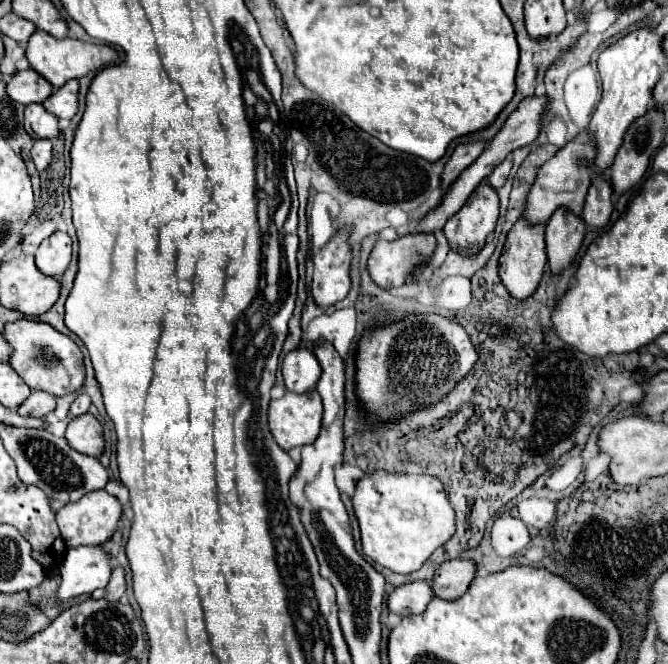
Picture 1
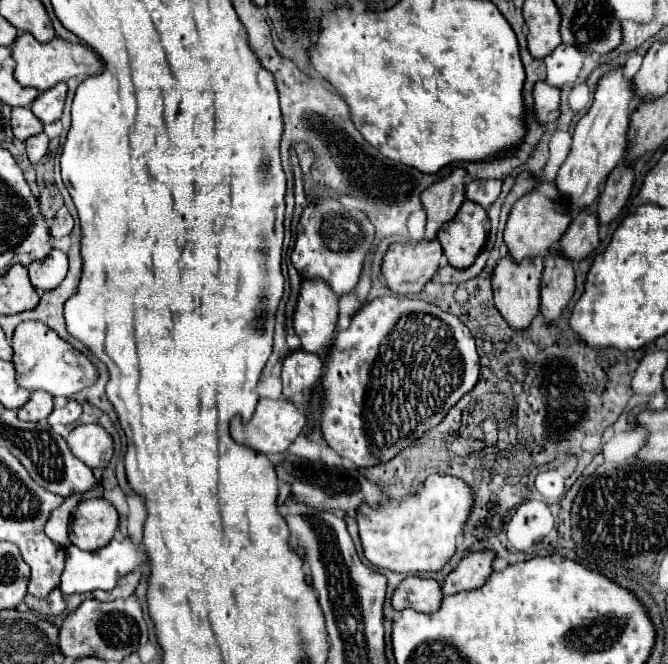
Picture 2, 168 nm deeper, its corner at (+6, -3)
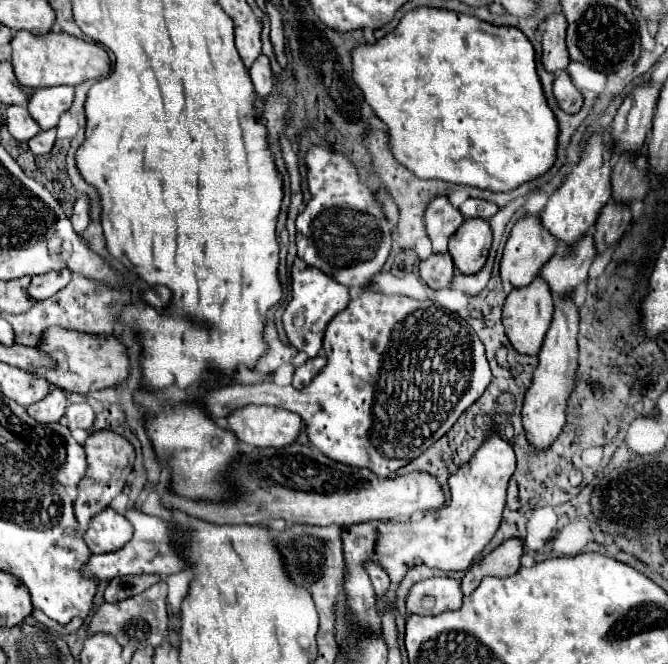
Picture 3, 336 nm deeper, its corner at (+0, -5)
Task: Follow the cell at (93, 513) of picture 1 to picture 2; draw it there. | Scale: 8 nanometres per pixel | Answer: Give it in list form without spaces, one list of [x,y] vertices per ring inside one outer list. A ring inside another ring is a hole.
[[[105,498],[83,500],[73,512],[71,542],[87,552],[107,546],[117,530],[119,514]]]

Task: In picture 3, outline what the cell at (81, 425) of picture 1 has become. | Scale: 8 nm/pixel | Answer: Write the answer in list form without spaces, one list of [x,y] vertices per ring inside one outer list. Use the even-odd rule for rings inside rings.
[[[99,430],[89,434],[89,438],[83,444],[87,452],[87,476],[81,480],[77,486],[77,500],[75,500],[75,518],[77,518],[77,528],[69,528],[69,536],[81,536],[87,530],[89,518],[103,508],[109,506],[109,502],[123,492],[127,478],[133,468],[135,460],[135,450],[133,446],[117,432],[111,430]]]

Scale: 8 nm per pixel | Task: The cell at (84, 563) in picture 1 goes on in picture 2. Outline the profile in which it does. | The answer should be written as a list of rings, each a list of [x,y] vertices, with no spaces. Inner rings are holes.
[[[129,536],[123,538],[113,538],[109,546],[97,550],[97,552],[85,552],[79,550],[77,546],[67,548],[67,560],[65,560],[65,570],[61,574],[61,592],[63,594],[83,594],[83,592],[93,592],[93,590],[111,590],[115,588],[117,580],[141,564],[149,560],[147,552],[141,548],[141,544],[135,544]]]

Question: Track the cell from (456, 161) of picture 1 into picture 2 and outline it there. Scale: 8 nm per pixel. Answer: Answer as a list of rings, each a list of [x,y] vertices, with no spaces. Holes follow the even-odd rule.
[[[461,168],[453,170],[447,178],[431,184],[421,194],[421,204],[427,212],[425,240],[435,240],[439,228],[455,218],[457,210],[465,200],[465,172]]]

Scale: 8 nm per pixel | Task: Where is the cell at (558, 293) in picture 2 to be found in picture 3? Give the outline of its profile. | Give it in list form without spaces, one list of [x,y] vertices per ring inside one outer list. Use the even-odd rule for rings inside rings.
[[[565,296],[565,300],[555,300],[553,320],[543,340],[539,352],[539,366],[533,372],[533,384],[525,394],[525,404],[521,412],[527,438],[535,448],[547,448],[557,438],[557,434],[565,424],[565,402],[575,386],[577,324],[579,324],[579,310],[573,302],[573,296]]]

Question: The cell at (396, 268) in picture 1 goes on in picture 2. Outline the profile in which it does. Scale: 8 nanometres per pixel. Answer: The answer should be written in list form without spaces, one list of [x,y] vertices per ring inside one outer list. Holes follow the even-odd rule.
[[[437,240],[393,244],[383,258],[383,276],[395,294],[417,296],[441,266],[443,250]]]

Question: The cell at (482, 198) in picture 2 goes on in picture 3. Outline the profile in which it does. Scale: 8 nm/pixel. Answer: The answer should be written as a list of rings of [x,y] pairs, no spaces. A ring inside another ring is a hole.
[[[467,198],[467,200],[459,206],[459,210],[463,212],[465,218],[483,218],[483,220],[487,220],[487,218],[491,218],[493,214],[497,214],[499,206],[493,204],[493,202],[481,200],[481,198]]]

